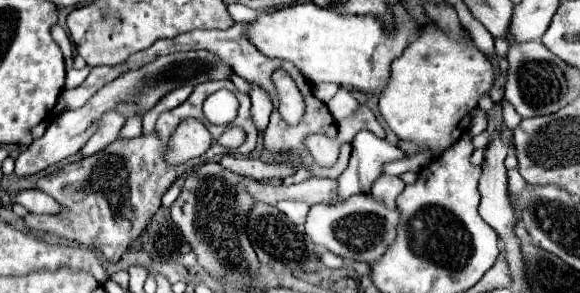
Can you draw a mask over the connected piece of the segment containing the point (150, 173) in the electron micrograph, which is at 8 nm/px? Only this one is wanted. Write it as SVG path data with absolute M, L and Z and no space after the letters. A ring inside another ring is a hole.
M210 80L210 82L202 82L198 86L194 86L194 92L190 94L190 98L180 104L178 108L164 112L160 116L158 128L162 126L162 134L154 132L150 136L138 136L138 138L130 138L130 140L114 140L112 144L108 144L102 150L90 158L82 158L74 164L64 166L62 170L42 176L36 184L38 190L48 192L50 196L58 196L58 202L66 208L64 212L56 214L56 216L26 216L26 226L36 230L36 232L52 232L58 234L60 238L78 242L82 246L90 246L100 250L110 262L118 262L120 256L124 254L124 250L142 234L142 230L146 228L150 216L160 208L160 198L162 194L170 188L170 184L184 174L186 170L204 164L216 156L224 156L224 154L250 154L256 146L256 138L258 138L258 130L256 124L252 120L250 114L250 98L246 98L244 92L240 92L230 80ZM220 88L228 88L230 92L236 94L238 102L240 102L240 110L236 120L232 122L232 126L238 126L246 132L246 140L242 146L238 148L222 148L218 144L212 144L210 150L206 154L202 154L200 158L192 158L180 166L168 166L164 162L164 154L168 150L168 140L174 134L174 130L178 128L178 124L186 118L196 118L200 120L212 134L212 138L218 138L224 132L224 126L214 126L210 122L206 122L204 114L202 114L202 102L214 94Z

